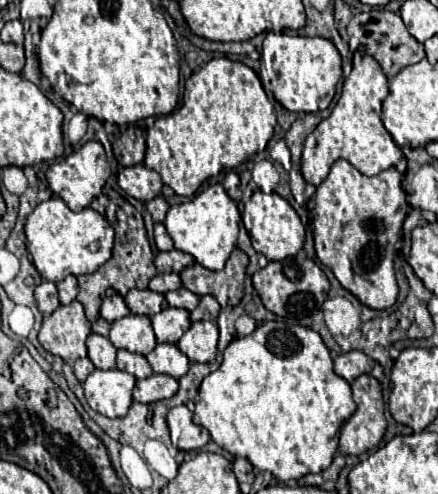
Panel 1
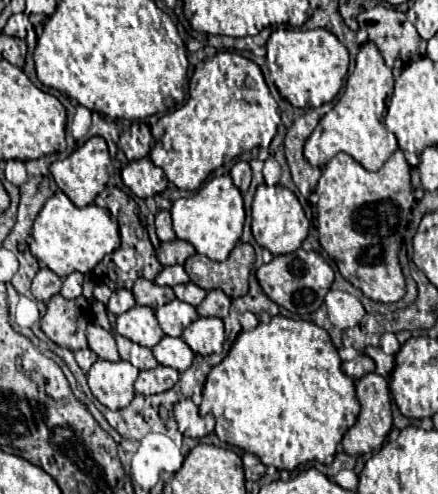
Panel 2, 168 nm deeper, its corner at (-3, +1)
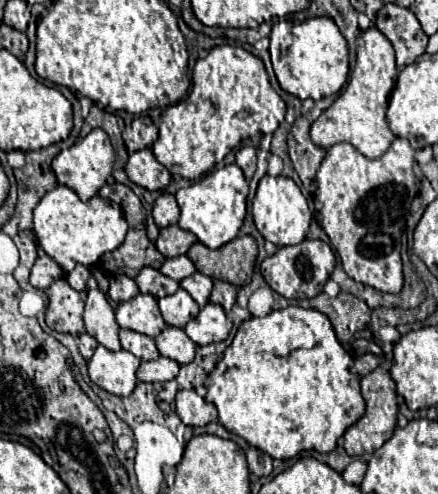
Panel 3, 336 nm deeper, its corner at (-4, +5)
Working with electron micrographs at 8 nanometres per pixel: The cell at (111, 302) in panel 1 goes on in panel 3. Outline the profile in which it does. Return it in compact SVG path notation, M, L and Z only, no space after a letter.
M113 276L107 294L115 304L121 304L121 302L131 300L133 296L137 296L139 288L137 288L135 280L129 278L129 276Z

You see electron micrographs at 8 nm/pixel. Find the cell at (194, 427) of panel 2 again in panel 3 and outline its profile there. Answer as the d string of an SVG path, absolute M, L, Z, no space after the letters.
M179 390L175 402L177 414L187 426L207 426L209 422L217 422L217 408L205 402L195 390Z

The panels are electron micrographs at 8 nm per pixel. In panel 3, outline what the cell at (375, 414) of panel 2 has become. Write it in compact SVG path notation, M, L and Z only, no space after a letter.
M385 366L375 368L369 376L361 378L361 392L363 398L367 402L367 410L365 414L351 426L347 428L343 440L345 440L345 452L349 456L363 456L363 454L373 454L377 448L381 448L381 444L385 444L395 426L397 426L397 394L395 394L395 382L389 376Z

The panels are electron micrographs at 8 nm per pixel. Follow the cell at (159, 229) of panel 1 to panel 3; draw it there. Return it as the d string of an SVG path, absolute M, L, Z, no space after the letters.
M163 192L163 194L155 200L153 218L155 218L155 224L157 224L159 228L177 224L177 220L179 220L179 208L177 208L177 200L175 200L173 194Z

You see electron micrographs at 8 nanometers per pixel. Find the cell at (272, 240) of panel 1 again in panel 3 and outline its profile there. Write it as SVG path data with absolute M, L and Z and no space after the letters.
M265 174L259 180L259 188L253 198L253 220L265 240L273 242L275 246L299 244L305 240L305 236L309 232L311 218L313 218L313 214L307 206L307 198L301 194L299 186L291 178Z

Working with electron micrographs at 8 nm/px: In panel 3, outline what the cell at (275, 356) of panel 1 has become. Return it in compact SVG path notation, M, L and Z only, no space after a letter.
M287 306L283 310L273 310L263 318L249 318L239 326L233 342L209 374L205 400L217 406L219 422L227 430L239 434L271 458L289 460L303 450L327 454L337 446L343 432L365 412L359 376L353 376L349 370L351 364L351 354L339 344L325 314L313 308Z

